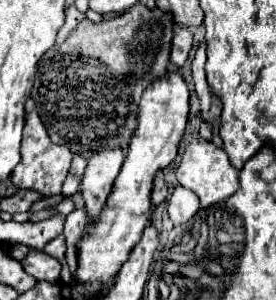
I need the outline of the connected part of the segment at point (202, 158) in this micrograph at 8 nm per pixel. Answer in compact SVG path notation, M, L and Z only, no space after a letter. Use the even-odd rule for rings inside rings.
M193 140L187 146L175 174L177 174L177 180L179 180L181 186L193 190L199 196L201 206L211 206L219 200L225 200L227 196L235 194L237 188L239 188L239 170L231 166L225 150L215 146L209 140Z

